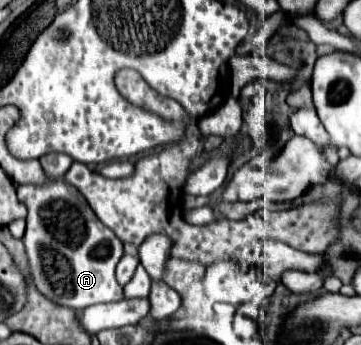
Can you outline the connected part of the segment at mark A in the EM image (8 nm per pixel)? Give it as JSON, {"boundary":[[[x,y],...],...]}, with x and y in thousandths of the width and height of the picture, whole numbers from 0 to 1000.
{"boundary":[[[75,530],[47,536],[47,565],[80,606],[64,710],[91,820],[114,855],[169,890],[213,901],[258,878],[346,867],[341,832],[319,803],[319,774],[341,739],[341,704],[269,635],[235,571],[208,542],[186,530],[130,536],[119,548]]]}

